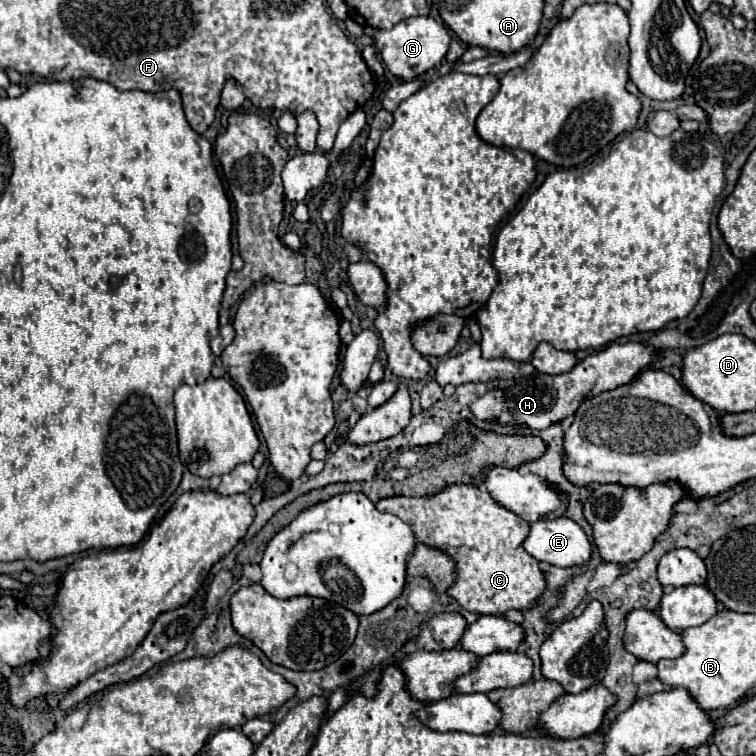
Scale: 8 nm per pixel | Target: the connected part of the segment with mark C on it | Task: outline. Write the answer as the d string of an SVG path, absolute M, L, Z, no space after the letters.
M454 484L454 486L446 486L444 490L440 490L436 494L420 496L420 498L406 498L406 496L382 498L376 504L376 508L380 512L396 514L398 518L402 518L414 530L416 544L426 544L430 548L436 548L436 550L452 556L452 560L456 562L456 580L446 590L446 594L470 612L500 616L506 610L532 608L536 598L542 594L542 590L546 586L544 574L542 574L538 562L530 554L526 554L522 548L522 542L528 534L528 522L524 522L510 510L498 506L484 488L470 486L470 484Z

